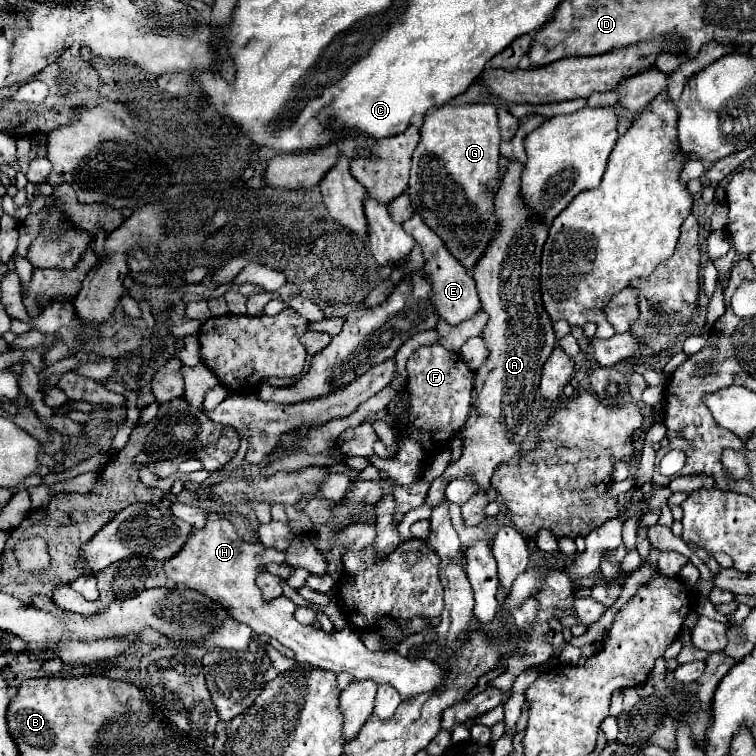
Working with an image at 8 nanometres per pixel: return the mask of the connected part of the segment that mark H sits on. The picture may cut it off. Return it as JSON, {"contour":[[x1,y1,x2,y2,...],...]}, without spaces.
{"contour":[[210,510,206,526,202,530,194,530,184,548,172,560,164,562,164,572,176,586,196,590,220,604,232,618,248,624,256,636,266,634,294,650,298,662,308,662,332,672,348,672,356,680,372,678,378,684,388,682,400,692,402,698,414,698,416,694,430,692,440,686,444,672,438,664,426,658,410,660,396,652,372,652,362,644,352,624,336,634,316,630,314,626,302,626,294,618,296,604,286,596,264,602,260,588,254,582,258,566,264,562,284,562,284,552,266,548,262,544,244,542,224,516,220,516,216,510]]}

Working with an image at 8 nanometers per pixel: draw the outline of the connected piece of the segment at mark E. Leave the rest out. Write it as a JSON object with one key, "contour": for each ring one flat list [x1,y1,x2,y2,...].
{"contour":[[412,216,412,220,408,220,404,226,404,232,408,232,416,244,420,244,422,254,424,254,424,276,428,278,428,282,432,284,430,290,430,302,436,306,436,312,440,314,442,320,446,320,448,324,460,324,462,320,472,318,478,310,480,310,480,298,476,294,476,286,472,276,464,270,464,266,444,248,442,240,436,236,434,230,430,230,420,216]]}

